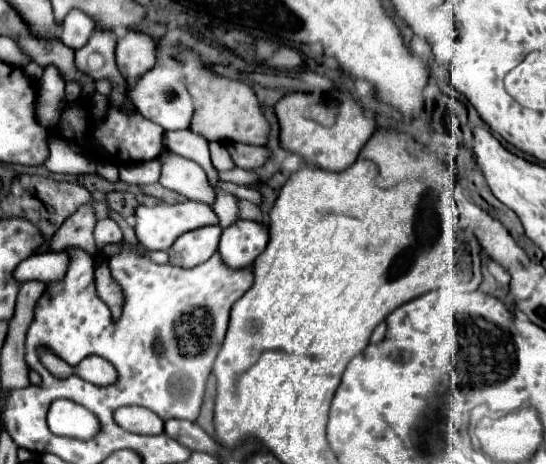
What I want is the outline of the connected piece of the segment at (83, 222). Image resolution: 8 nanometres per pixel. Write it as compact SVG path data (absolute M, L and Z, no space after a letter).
M92 204L78 208L78 212L74 212L70 218L66 218L64 224L58 228L58 232L54 232L54 236L48 242L48 250L62 252L64 248L78 246L78 248L84 248L86 252L90 252L92 256L96 256L94 238L92 238L94 224L96 224L96 218L94 218Z

